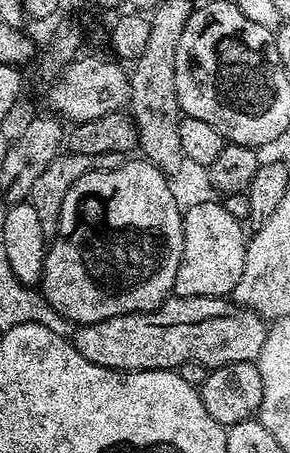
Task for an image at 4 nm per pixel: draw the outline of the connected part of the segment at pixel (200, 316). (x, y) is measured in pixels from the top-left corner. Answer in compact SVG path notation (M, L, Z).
M172 295L152 312L130 312L117 318L105 318L101 322L80 324L74 332L73 343L78 352L85 354L89 362L111 368L114 372L178 370L186 360L201 362L210 370L233 362L258 361L261 345L265 342L267 324L255 312L248 312L221 296Z

